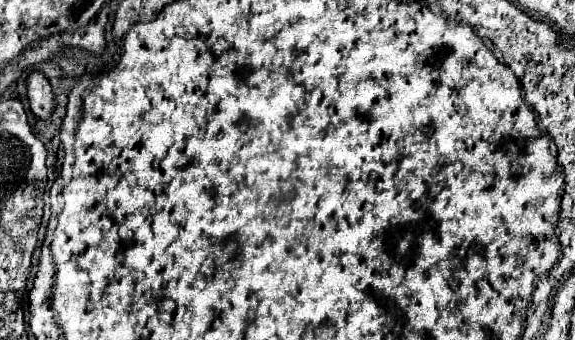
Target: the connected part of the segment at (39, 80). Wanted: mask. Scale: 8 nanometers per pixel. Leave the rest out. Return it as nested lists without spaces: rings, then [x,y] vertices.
[[[31,72],[27,76],[27,96],[29,96],[29,104],[31,104],[31,112],[45,120],[51,116],[53,110],[53,92],[51,86],[47,82],[47,78],[41,72]]]

